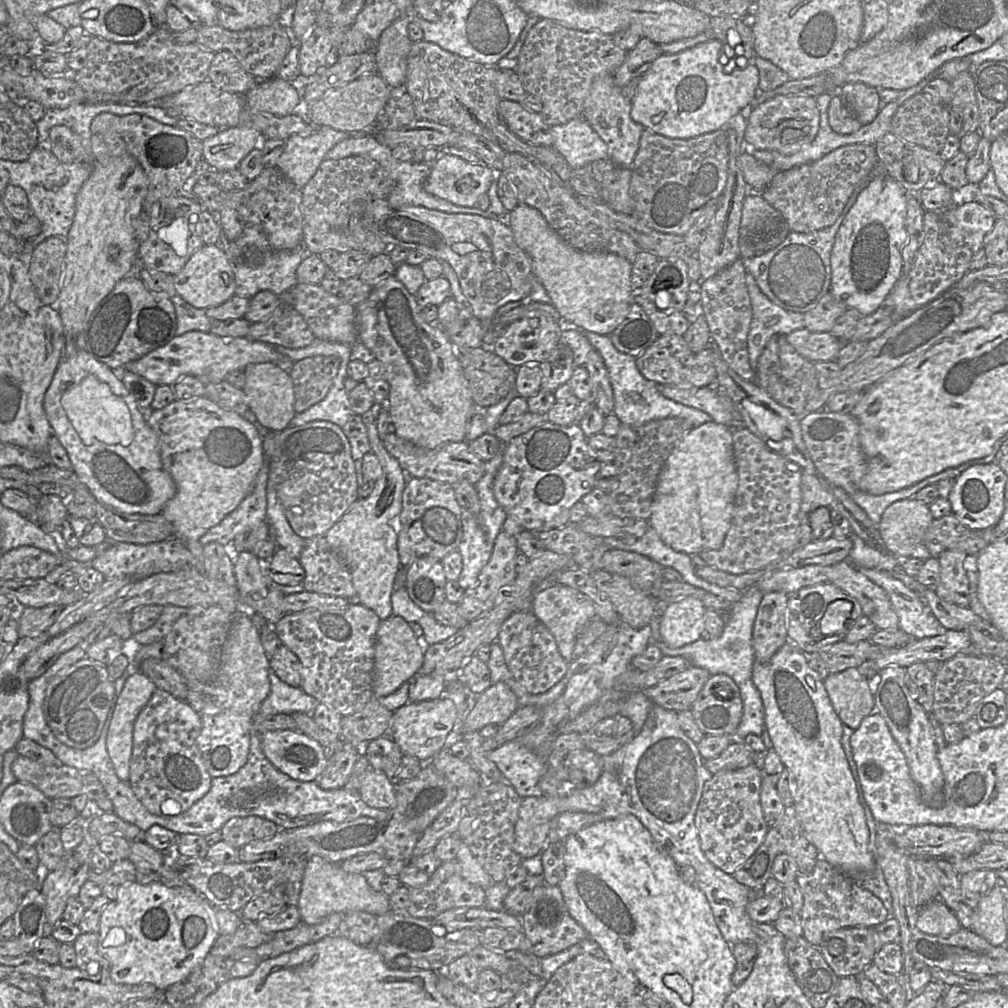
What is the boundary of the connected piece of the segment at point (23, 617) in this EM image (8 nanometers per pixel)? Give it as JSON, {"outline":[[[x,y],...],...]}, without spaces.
{"outline":[[[63,605],[25,606],[18,619],[19,638],[35,636],[47,630],[64,611]]]}

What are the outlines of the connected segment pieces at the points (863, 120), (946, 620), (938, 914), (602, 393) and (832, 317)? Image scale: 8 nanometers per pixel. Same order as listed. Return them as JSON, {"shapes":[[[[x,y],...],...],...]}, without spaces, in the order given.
{"shapes":[[[[862,82],[844,84],[837,92],[861,125],[871,123],[882,106],[878,89]]],[[[926,589],[922,593],[922,599],[947,630],[966,630],[975,622],[983,620],[970,607],[962,607],[940,599],[933,589]]],[[[937,899],[921,908],[916,928],[928,935],[947,938],[957,933],[962,926],[953,911]]],[[[592,349],[584,365],[591,381],[591,395],[595,398],[596,408],[605,416],[614,411],[614,395],[609,374],[603,358],[598,351]]],[[[829,291],[812,310],[804,314],[804,327],[812,332],[830,332],[836,319],[847,309]]]]}

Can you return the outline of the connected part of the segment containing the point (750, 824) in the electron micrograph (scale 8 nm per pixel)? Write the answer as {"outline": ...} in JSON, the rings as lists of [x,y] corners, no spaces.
{"outline":[[[754,763],[745,768],[722,770],[708,780],[699,802],[695,824],[707,859],[732,875],[759,848],[769,829],[760,801],[763,770]]]}

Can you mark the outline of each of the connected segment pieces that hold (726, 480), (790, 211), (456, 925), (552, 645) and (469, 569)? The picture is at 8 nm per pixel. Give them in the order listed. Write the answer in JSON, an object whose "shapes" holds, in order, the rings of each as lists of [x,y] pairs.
{"shapes":[[[[706,422],[688,431],[673,448],[659,474],[648,523],[678,552],[701,554],[723,545],[731,527],[738,488],[732,429]]],[[[844,145],[815,162],[778,171],[761,196],[780,212],[790,231],[809,233],[820,230],[835,223],[856,186],[861,180],[869,178],[877,163],[874,145]]],[[[461,907],[446,910],[434,918],[448,932],[463,928],[483,930],[487,927],[523,930],[520,917],[505,910],[494,911],[485,907]]],[[[516,610],[502,624],[497,643],[502,648],[505,662],[514,679],[528,692],[544,693],[559,682],[567,673],[569,663],[560,655],[555,638],[548,628],[531,612],[531,610]]],[[[501,443],[496,456],[485,462],[485,473],[475,485],[480,503],[479,514],[473,516],[468,511],[462,510],[463,536],[458,546],[458,552],[462,556],[463,568],[457,583],[464,590],[472,588],[476,584],[481,570],[491,558],[495,539],[503,530],[503,523],[507,517],[505,510],[497,502],[493,491],[493,481],[503,461],[504,445],[506,444]]]]}

